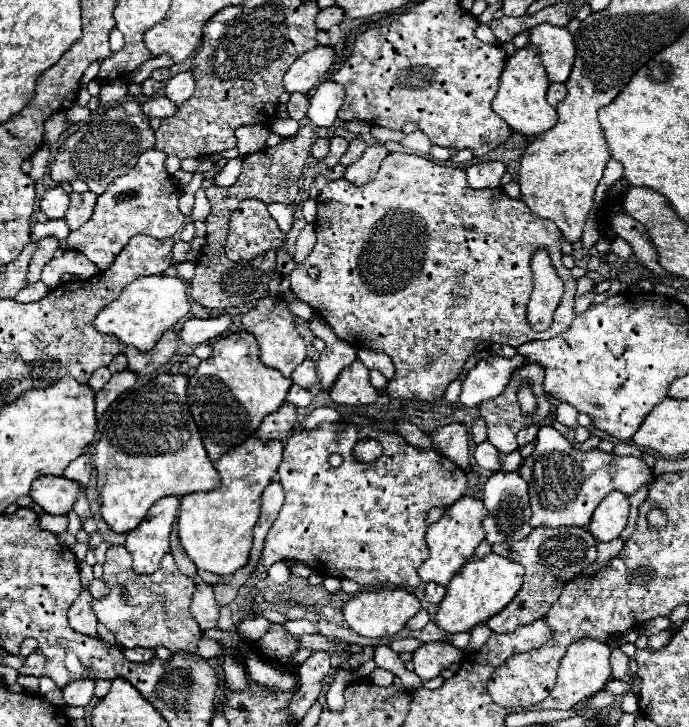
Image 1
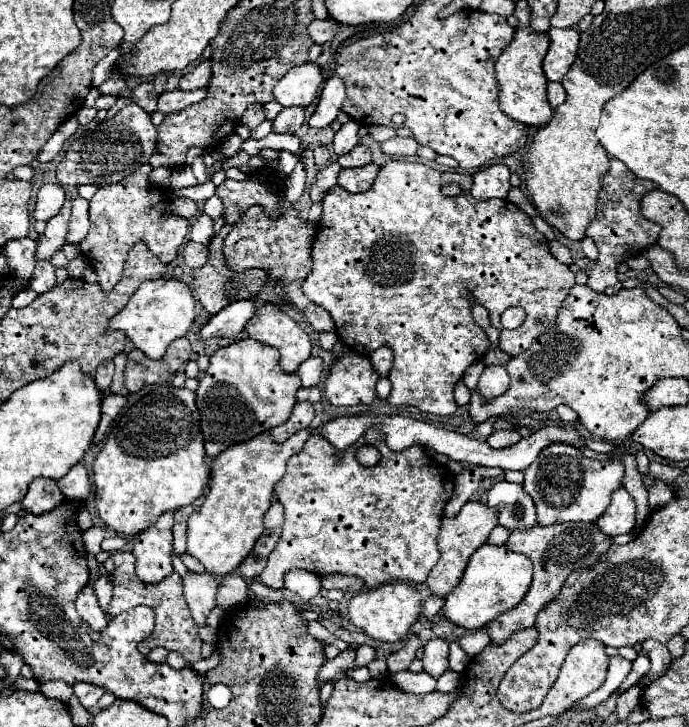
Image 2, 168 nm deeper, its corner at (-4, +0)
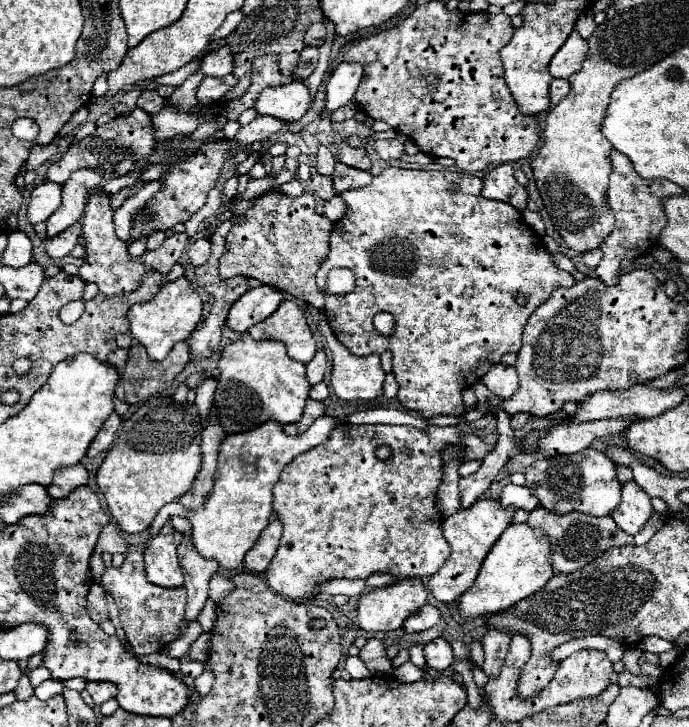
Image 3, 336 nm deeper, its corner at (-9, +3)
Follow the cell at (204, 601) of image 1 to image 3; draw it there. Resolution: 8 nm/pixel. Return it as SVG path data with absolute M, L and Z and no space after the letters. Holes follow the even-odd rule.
M184 538L182 544L178 546L178 560L184 572L184 588L188 592L186 618L196 620L204 608L204 602L208 600L208 592L210 592L208 584L210 584L210 578L216 574L218 564L212 560L200 558L190 538Z

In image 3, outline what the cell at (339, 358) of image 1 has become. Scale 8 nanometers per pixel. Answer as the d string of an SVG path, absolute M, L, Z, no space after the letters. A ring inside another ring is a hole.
M268 192L254 200L254 206L246 210L246 222L236 224L226 236L226 250L220 258L220 278L232 278L244 274L248 278L256 278L262 284L274 286L280 292L286 292L294 298L300 298L314 308L322 310L326 302L326 294L322 294L316 286L316 270L320 262L324 262L328 254L328 236L332 230L332 222L326 216L318 216L314 212L314 198L312 194L302 194L298 198L288 198L280 192Z

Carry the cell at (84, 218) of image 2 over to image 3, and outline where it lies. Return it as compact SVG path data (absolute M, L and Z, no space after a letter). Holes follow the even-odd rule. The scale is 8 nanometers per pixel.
M76 222L76 224L72 224L68 230L60 232L56 238L48 238L48 242L46 242L46 252L48 252L52 258L62 258L62 256L70 254L72 248L78 244L80 234L82 234L82 224Z

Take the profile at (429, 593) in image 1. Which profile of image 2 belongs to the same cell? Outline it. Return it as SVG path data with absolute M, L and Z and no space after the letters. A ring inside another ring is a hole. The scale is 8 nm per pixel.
M431 595L431 597L423 603L423 615L425 615L427 619L433 619L433 617L441 611L441 607L443 607L443 599Z

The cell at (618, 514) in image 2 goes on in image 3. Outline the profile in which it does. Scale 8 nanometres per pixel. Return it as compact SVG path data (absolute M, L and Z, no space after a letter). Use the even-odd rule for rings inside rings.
M630 480L622 484L622 500L610 516L616 520L616 526L622 532L636 534L652 516L650 496L636 482Z

